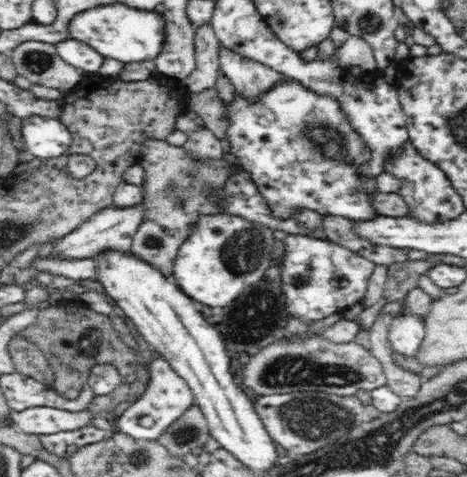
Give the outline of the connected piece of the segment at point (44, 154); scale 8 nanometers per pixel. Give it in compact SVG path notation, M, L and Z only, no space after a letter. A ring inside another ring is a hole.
M35 115L21 121L25 146L35 158L51 160L68 153L72 136L60 119Z

